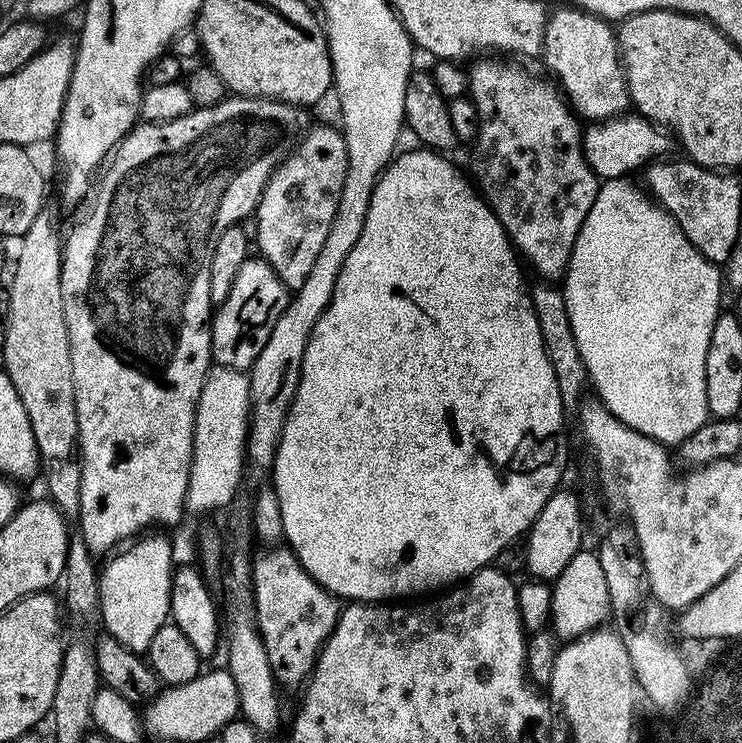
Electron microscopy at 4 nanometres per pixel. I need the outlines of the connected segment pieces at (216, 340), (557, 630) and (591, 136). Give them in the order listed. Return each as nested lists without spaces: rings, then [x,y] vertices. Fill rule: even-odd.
[[[263,258],[244,260],[236,271],[228,295],[219,301],[212,314],[213,361],[221,368],[251,369],[258,354],[262,354],[262,346],[266,346],[266,338],[270,338],[270,330],[274,322],[278,322],[289,299],[290,289]]]
[[[582,548],[551,585],[550,626],[557,639],[567,642],[603,627],[611,617],[612,599],[599,555]]]
[[[621,114],[610,120],[592,122],[583,129],[584,157],[601,181],[627,177],[635,168],[643,169],[663,157],[669,137],[652,121],[639,114]],[[661,132],[661,133],[660,133]],[[668,139],[668,140],[667,140]]]

